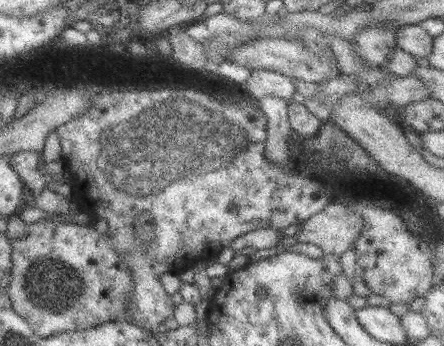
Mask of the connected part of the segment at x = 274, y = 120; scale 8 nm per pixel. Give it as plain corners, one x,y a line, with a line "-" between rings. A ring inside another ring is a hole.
264,96
258,100
259,109
266,117
266,140
264,144
264,157
274,166
284,168
288,163
288,143
290,127
287,117
286,105
288,100
272,96

